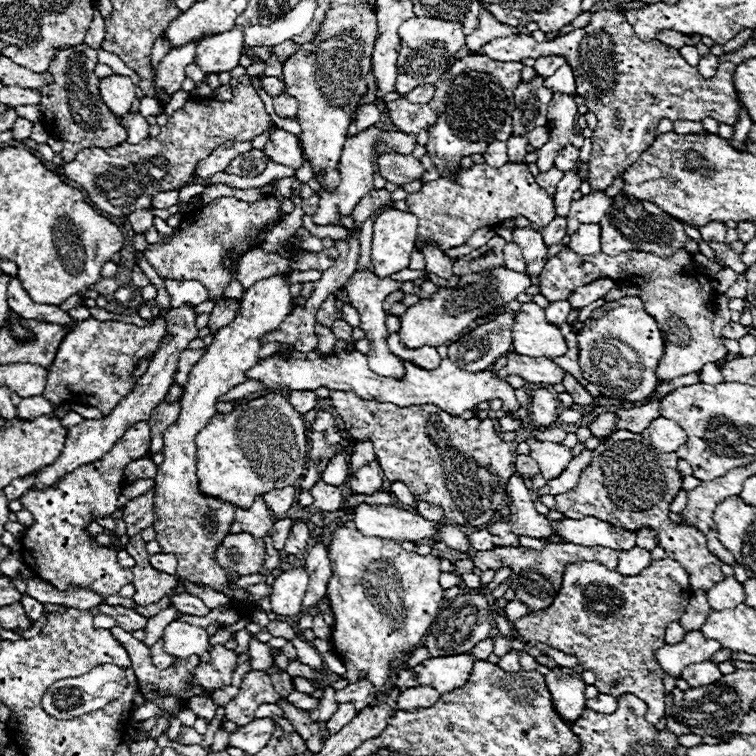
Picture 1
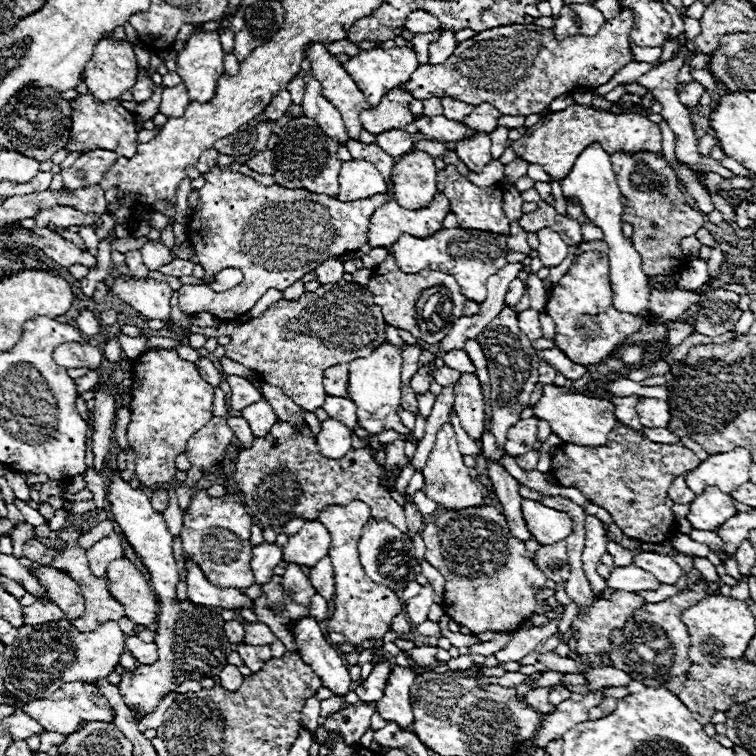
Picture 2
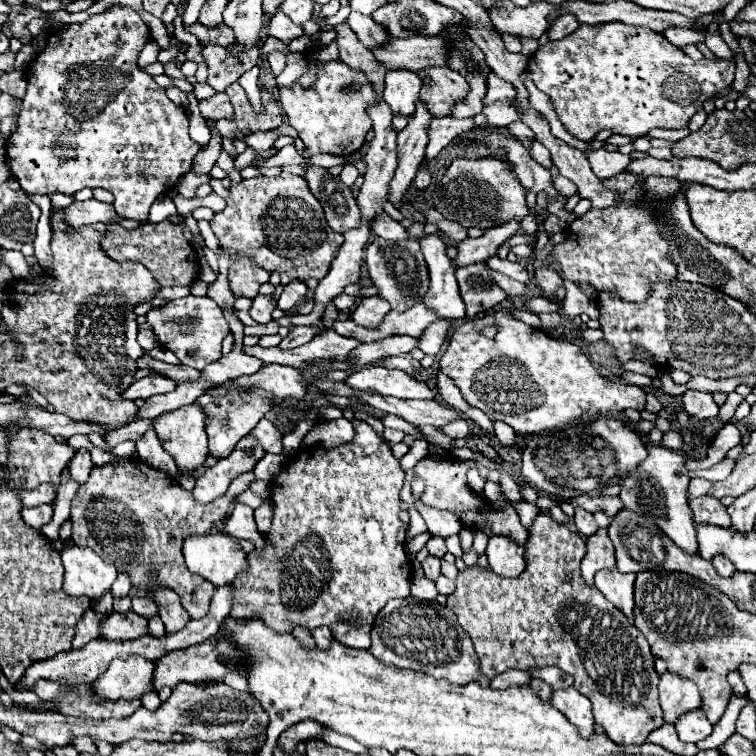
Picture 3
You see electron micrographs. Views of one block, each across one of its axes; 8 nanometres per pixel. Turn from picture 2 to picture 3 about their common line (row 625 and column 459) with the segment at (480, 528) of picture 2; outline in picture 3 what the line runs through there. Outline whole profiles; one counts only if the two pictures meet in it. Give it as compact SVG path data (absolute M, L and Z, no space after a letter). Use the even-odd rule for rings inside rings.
M424 456L416 466L414 466L414 476L424 480L424 494L422 494L422 502L426 506L434 506L434 508L442 508L442 510L450 510L452 514L458 516L458 520L472 530L482 530L486 536L506 536L512 538L518 546L526 546L528 542L528 530L522 526L518 512L514 510L512 504L506 504L500 510L494 510L492 504L482 498L480 494L476 494L474 490L468 488L468 480L466 480L466 464L456 460L456 458L440 458L440 456Z

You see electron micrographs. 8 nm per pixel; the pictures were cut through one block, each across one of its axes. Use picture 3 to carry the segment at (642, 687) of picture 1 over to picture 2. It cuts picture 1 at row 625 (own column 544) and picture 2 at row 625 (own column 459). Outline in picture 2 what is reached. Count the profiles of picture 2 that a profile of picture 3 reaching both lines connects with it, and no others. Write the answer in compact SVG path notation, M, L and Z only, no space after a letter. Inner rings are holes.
M614 592L608 600L598 598L586 616L574 618L578 630L578 652L600 666L600 652L610 652L610 632L630 620L630 612L640 608L644 598L634 592Z

